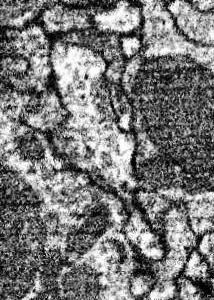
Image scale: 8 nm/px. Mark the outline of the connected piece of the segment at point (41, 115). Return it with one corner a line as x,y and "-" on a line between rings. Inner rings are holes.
48,89
40,93
38,107
34,107
24,115
24,123
30,125
32,129
40,129
48,133
48,131
56,131
58,125
64,121
64,117
66,117
66,111
60,103
56,89

